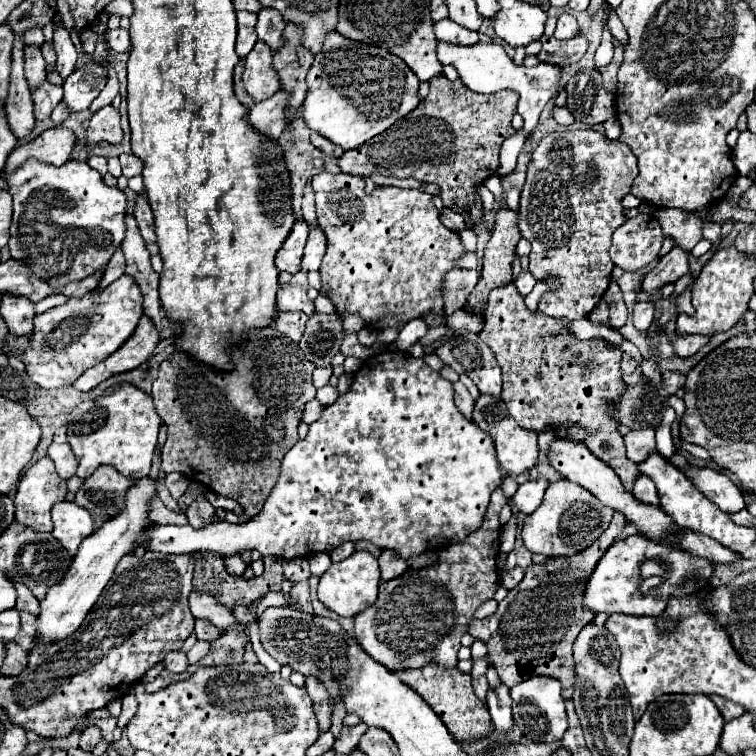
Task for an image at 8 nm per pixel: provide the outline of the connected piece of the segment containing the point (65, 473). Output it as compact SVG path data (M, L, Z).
M51 443L49 445L49 457L53 459L55 467L57 467L57 473L63 477L63 479L71 479L75 475L75 469L79 465L77 457L71 453L71 447L69 445L59 445L59 443Z

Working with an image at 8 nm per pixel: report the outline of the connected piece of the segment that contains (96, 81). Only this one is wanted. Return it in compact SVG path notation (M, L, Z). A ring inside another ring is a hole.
M87 63L81 69L75 69L65 79L63 101L69 105L73 113L89 109L93 99L103 91L105 83L107 83L105 69L99 63Z

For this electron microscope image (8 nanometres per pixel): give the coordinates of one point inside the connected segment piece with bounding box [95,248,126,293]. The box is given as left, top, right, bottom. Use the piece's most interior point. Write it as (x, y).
(116, 267)

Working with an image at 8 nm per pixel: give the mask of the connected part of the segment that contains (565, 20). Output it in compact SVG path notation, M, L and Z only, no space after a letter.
M563 13L563 15L557 19L555 37L557 37L557 39L573 39L577 33L579 33L577 19L575 19L573 15L569 15L569 13Z

